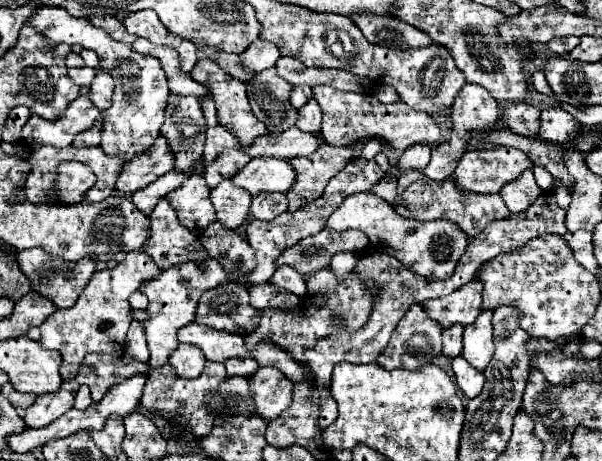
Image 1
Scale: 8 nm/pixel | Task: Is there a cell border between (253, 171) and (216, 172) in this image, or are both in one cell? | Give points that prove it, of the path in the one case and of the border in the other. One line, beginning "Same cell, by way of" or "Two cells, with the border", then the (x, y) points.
Two cells, with the border (231, 180), (233, 178), (233, 175), (236, 175), (243, 167), (245, 167), (245, 165), (247, 165), (247, 163), (249, 163), (250, 159)

